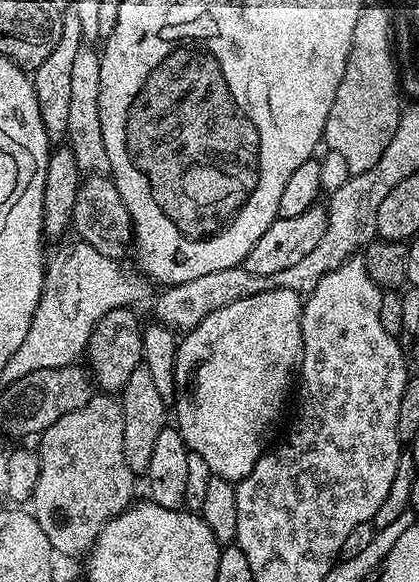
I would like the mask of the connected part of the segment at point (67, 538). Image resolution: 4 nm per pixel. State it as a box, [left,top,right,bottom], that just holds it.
[30,395,138,556]

